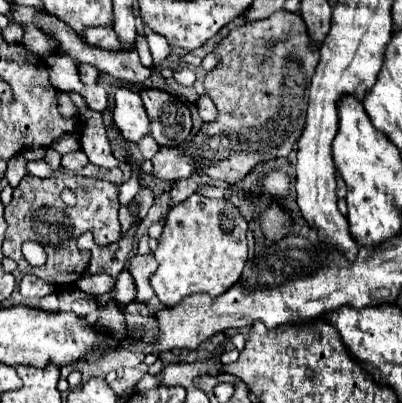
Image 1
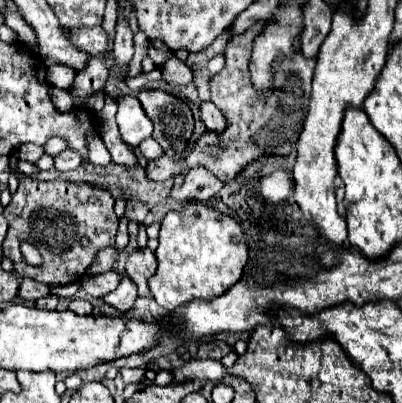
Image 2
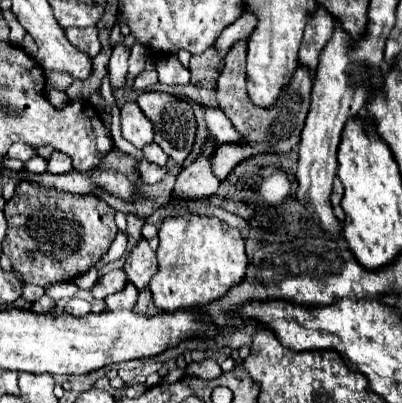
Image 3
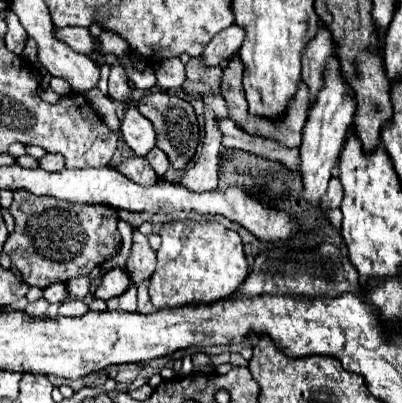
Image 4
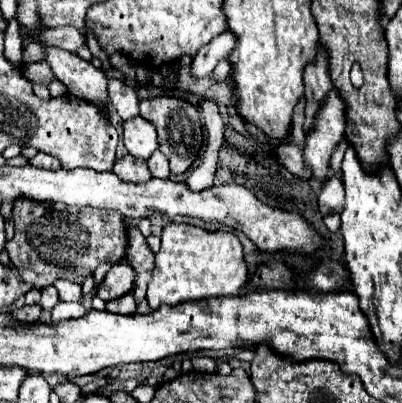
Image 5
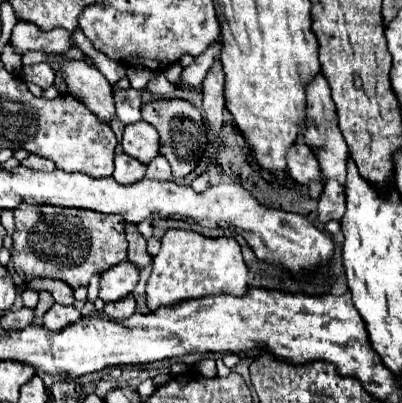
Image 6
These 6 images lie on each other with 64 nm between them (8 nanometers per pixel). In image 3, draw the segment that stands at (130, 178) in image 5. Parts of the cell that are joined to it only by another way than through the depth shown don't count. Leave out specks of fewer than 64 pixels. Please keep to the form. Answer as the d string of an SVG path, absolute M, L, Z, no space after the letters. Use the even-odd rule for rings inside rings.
M140 160L138 166L136 166L136 172L138 172L138 178L144 182L144 184L156 184L164 178L166 174L166 168L156 168L152 162L148 160Z

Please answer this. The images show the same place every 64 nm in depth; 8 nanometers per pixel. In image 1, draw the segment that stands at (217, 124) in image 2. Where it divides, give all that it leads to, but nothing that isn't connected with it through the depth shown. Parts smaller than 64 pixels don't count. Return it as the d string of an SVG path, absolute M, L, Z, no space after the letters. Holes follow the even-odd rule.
M202 96L202 98L198 100L196 108L198 108L198 114L200 114L200 118L202 118L204 122L216 122L218 110L216 110L214 102L212 102L208 96Z

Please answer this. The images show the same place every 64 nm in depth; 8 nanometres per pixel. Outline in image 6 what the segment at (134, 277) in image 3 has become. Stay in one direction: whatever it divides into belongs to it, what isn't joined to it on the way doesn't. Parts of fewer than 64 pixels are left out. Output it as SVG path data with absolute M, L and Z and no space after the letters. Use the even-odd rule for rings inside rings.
M126 224L126 240L128 240L128 260L138 268L148 266L152 256L146 252L146 238L138 232L136 224Z

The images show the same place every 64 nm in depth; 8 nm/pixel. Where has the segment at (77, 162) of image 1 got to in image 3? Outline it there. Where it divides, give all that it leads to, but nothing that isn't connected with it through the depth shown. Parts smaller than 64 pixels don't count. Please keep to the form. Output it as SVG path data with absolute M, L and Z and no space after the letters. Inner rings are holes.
M52 152L52 156L48 158L48 172L60 174L70 170L72 170L72 160L68 160L68 156L64 156L62 152Z

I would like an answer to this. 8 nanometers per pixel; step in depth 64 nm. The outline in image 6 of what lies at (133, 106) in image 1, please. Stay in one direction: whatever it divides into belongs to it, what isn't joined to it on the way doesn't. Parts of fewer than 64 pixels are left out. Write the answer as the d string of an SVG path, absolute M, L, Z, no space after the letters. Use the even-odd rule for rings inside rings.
M144 120L128 124L124 130L122 148L128 156L140 160L142 164L150 164L160 154L160 140L156 128L152 128Z

